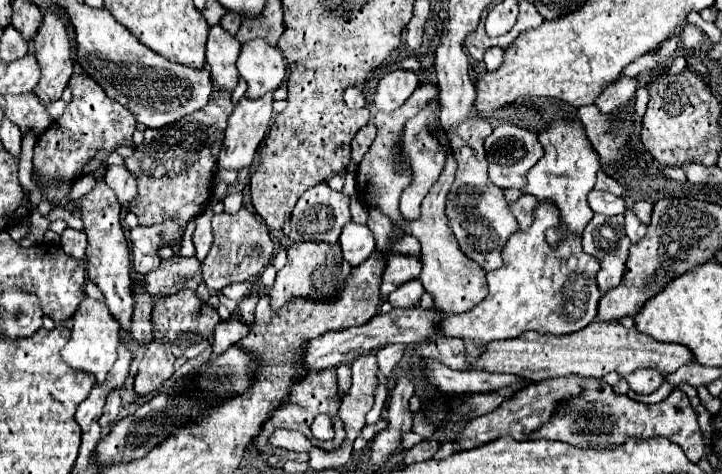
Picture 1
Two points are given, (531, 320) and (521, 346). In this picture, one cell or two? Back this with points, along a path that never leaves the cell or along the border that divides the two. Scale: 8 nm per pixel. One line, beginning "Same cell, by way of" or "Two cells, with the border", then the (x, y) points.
Two cells, with the border (483, 355), (489, 342), (517, 338), (517, 336), (521, 336), (521, 334), (528, 331), (546, 334), (547, 336), (549, 334), (557, 336), (569, 334)

